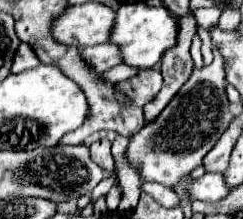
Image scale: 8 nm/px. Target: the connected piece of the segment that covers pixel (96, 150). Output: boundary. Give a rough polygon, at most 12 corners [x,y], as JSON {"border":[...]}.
{"border":[[108,139],[90,145],[90,157],[106,171],[114,171]]}

